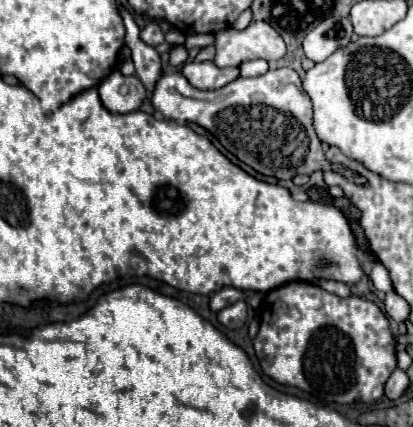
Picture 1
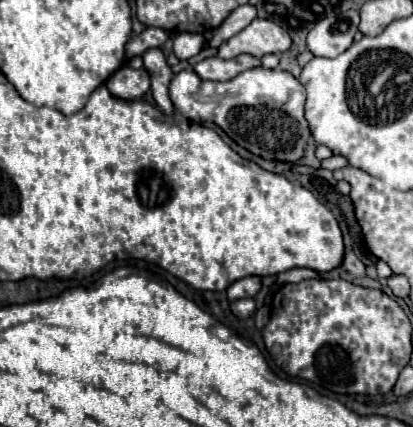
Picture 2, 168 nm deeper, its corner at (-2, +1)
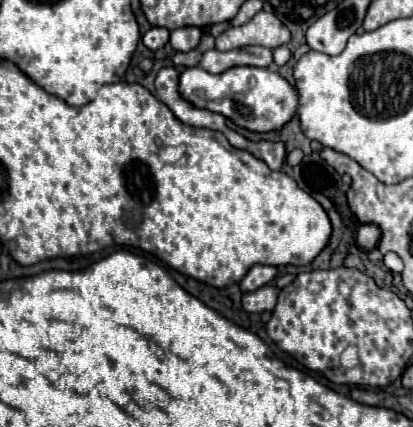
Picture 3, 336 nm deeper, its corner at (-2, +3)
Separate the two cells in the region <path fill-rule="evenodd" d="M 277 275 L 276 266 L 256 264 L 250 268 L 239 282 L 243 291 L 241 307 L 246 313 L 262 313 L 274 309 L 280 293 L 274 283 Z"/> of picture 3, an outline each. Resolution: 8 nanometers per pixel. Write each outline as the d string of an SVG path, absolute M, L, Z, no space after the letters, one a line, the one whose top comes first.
M256 264L250 268L246 276L239 282L243 293L254 292L266 284L273 283L278 275L278 268L270 265Z
M274 282L266 284L266 286L262 286L254 292L243 293L241 307L249 314L272 311L275 304L277 304L279 293L280 289L277 288Z

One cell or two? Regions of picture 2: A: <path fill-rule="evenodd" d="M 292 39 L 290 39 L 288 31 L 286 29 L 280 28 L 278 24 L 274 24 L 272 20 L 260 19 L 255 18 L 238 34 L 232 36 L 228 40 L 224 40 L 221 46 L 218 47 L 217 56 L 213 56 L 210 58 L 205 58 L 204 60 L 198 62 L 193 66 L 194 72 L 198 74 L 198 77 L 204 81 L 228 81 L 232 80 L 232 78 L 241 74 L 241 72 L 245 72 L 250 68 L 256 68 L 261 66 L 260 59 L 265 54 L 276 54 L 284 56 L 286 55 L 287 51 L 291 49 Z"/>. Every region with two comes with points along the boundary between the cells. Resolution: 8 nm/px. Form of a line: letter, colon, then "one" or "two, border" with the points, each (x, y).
A: two, border (217, 56), (229, 59), (241, 53), (249, 53), (259, 59)

